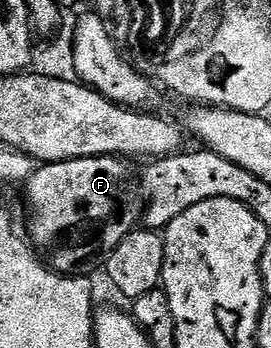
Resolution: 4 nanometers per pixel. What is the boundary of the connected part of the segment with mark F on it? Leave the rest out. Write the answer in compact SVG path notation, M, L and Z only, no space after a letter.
M83 157L73 161L41 164L28 178L28 209L32 212L32 218L28 221L28 229L32 232L30 244L52 272L79 274L83 270L80 268L87 261L111 253L118 247L118 243L122 243L122 239L126 239L128 233L137 228L142 189L137 174L135 177L128 165L131 164L127 160L118 157Z

